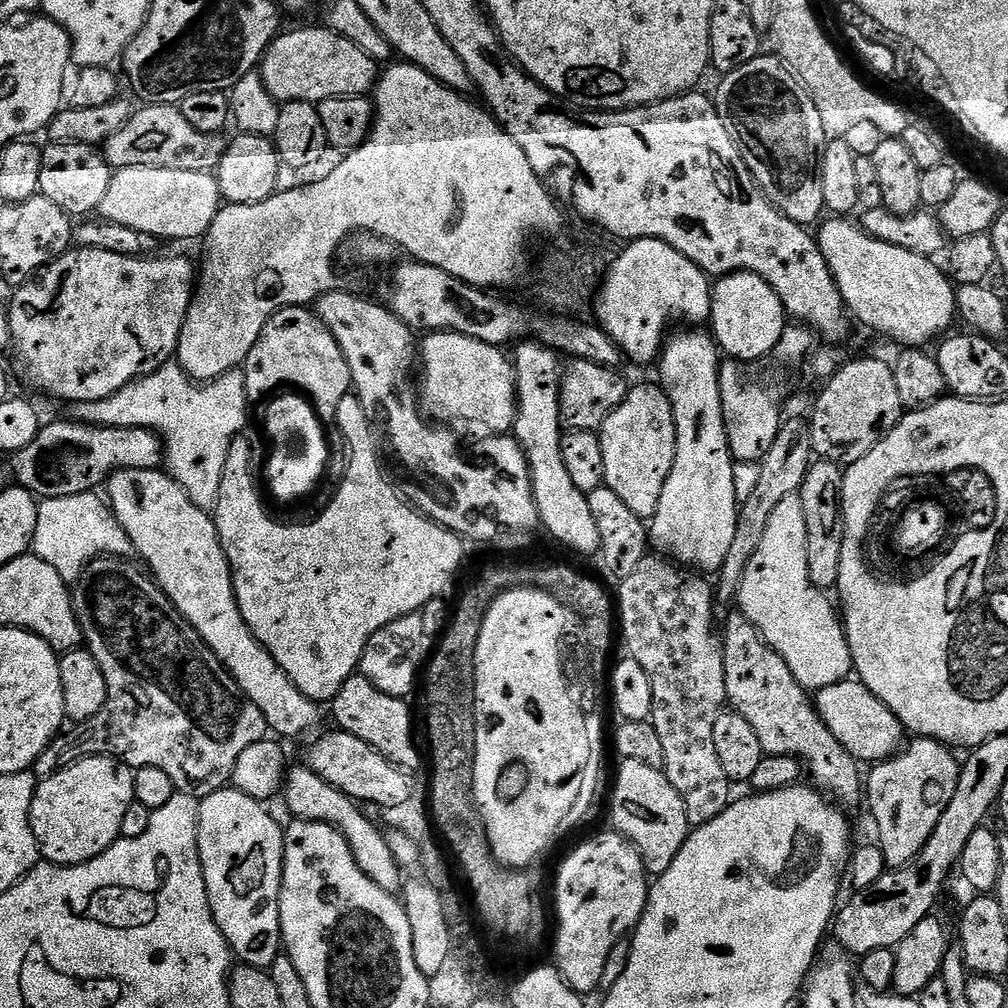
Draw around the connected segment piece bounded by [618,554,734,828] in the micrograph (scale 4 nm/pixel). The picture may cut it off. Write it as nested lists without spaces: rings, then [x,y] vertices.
[[[649,554],[629,576],[619,581],[620,600],[618,596],[618,628],[624,631],[627,655],[646,670],[654,690],[650,719],[666,753],[664,773],[670,778],[670,786],[682,794],[682,802],[686,802],[686,818],[692,828],[700,828],[718,818],[734,799],[734,785],[722,771],[722,761],[714,747],[714,722],[718,722],[720,713],[725,711],[728,695],[724,681],[724,641],[718,631],[718,620],[716,624],[717,601],[713,585],[711,588],[704,580],[707,579],[695,571]]]

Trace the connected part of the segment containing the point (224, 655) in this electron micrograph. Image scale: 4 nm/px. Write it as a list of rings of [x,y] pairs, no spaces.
[[[126,470],[114,472],[106,481],[107,499],[110,501],[112,513],[116,520],[126,530],[128,541],[132,544],[135,555],[141,556],[148,565],[160,589],[168,596],[168,600],[196,628],[197,634],[204,639],[206,646],[222,661],[225,668],[232,673],[236,684],[244,694],[262,710],[269,729],[277,737],[300,736],[308,732],[320,720],[317,701],[311,700],[274,662],[272,657],[254,638],[250,626],[242,618],[242,610],[238,606],[238,598],[232,581],[232,567],[222,550],[222,542],[218,538],[215,519],[205,509],[199,508],[188,497],[186,490],[176,479],[164,470]]]

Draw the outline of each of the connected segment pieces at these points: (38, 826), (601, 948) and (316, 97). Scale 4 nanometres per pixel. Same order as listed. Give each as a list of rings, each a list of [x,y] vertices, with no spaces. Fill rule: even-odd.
[[[91,756],[37,783],[34,802],[30,806],[30,826],[40,847],[40,855],[50,864],[81,864],[98,858],[121,839],[122,818],[135,801],[134,772],[111,756]]]
[[[607,830],[601,836],[596,836],[593,840],[588,840],[585,844],[580,844],[564,861],[560,864],[560,873],[556,876],[556,912],[554,908],[554,924],[556,928],[556,961],[554,967],[557,972],[563,976],[564,980],[572,987],[573,990],[581,994],[589,994],[588,992],[597,991],[602,982],[602,974],[606,970],[606,958],[610,955],[610,950],[619,943],[620,940],[625,939],[639,924],[644,907],[648,901],[648,890],[650,887],[650,877],[648,872],[644,869],[642,858],[638,854],[636,847],[627,840],[624,836],[620,835],[615,830]]]
[[[327,26],[320,28],[296,28],[293,32],[281,31],[271,46],[264,52],[264,59],[258,65],[258,71],[266,90],[281,105],[290,102],[321,104],[326,98],[339,96],[368,96],[375,89],[378,79],[378,63],[370,54],[364,53],[350,38],[332,31]]]

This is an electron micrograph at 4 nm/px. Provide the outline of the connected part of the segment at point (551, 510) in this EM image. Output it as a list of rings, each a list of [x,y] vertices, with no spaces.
[[[524,342],[515,349],[516,395],[518,411],[514,425],[514,438],[526,454],[532,475],[532,489],[538,506],[543,531],[549,532],[560,544],[576,552],[600,551],[598,522],[590,514],[586,493],[574,486],[574,481],[562,462],[562,425],[560,423],[560,377],[562,360],[551,348],[535,342]]]

